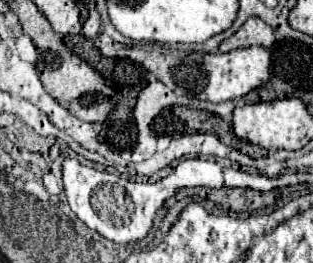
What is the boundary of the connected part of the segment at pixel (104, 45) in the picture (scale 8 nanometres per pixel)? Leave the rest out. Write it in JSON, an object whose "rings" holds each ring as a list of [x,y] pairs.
{"rings":[[[107,34],[99,36],[99,50],[103,56],[109,56],[109,58],[121,58],[121,56],[127,56],[127,52],[129,52],[127,46],[113,42]]]}

